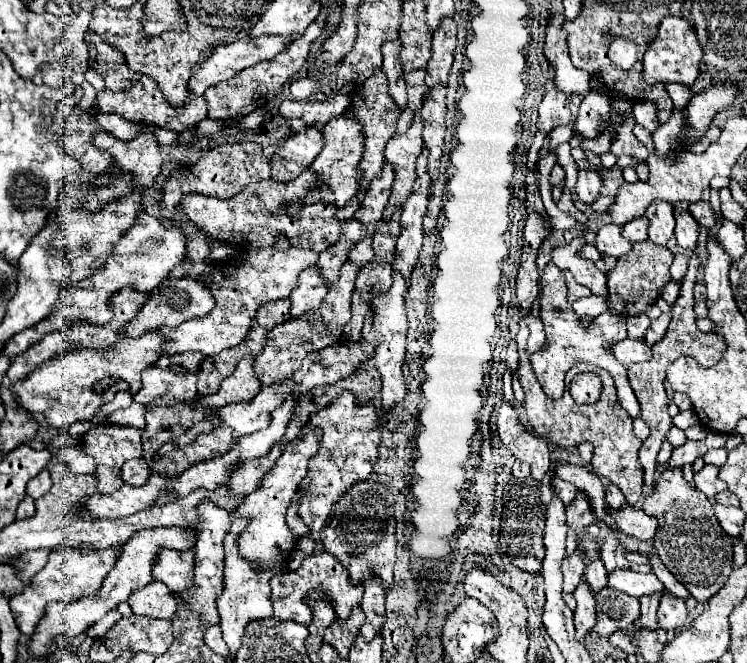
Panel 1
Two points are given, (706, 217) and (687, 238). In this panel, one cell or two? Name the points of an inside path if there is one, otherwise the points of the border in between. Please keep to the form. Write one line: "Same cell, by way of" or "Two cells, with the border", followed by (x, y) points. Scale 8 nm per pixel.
Two cells, with the border (686, 205), (687, 209), (689, 210), (689, 213), (696, 219), (696, 222), (700, 226)

